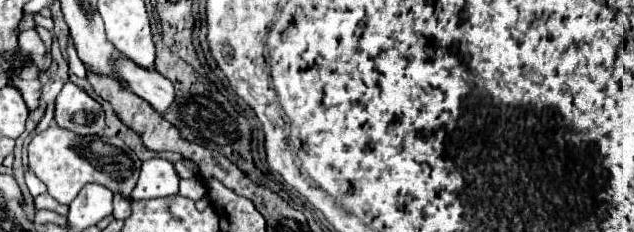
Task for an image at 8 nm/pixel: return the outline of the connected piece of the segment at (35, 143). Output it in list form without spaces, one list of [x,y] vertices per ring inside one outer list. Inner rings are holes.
[[[49,127],[35,135],[29,143],[29,167],[47,185],[47,193],[59,203],[69,205],[85,183],[99,183],[115,193],[123,193],[127,199],[137,183],[141,161],[139,157],[117,137],[105,135],[73,135],[61,127]]]

